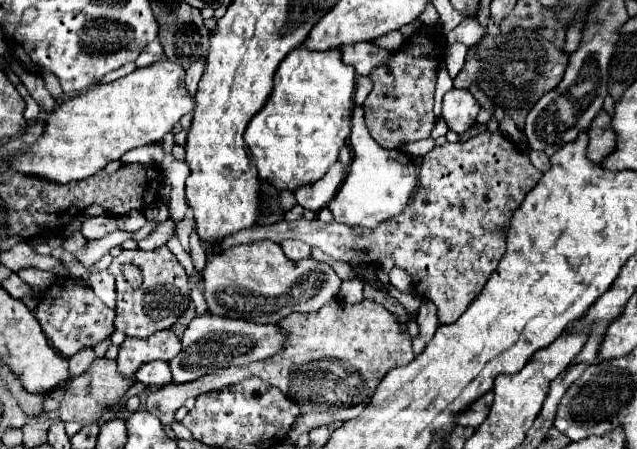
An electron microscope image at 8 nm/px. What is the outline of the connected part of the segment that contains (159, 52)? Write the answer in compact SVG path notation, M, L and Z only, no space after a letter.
M155 39L155 41L151 41L145 49L143 49L143 53L137 57L137 67L145 67L145 65L151 65L151 63L155 63L155 61L159 61L163 57L163 47L159 45L159 41Z

